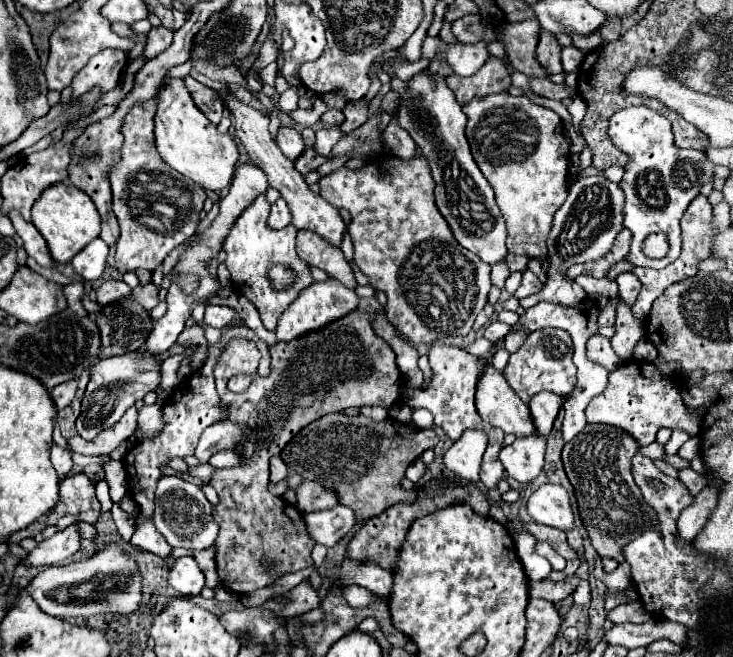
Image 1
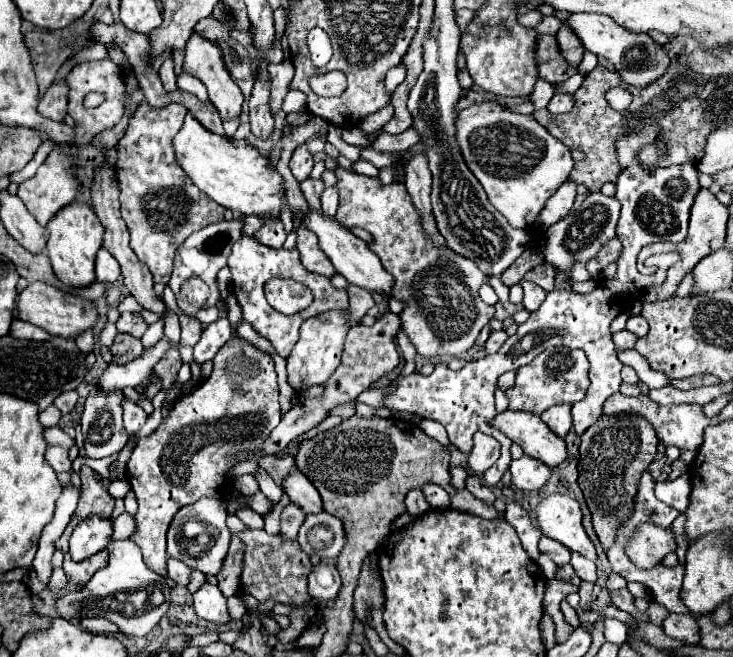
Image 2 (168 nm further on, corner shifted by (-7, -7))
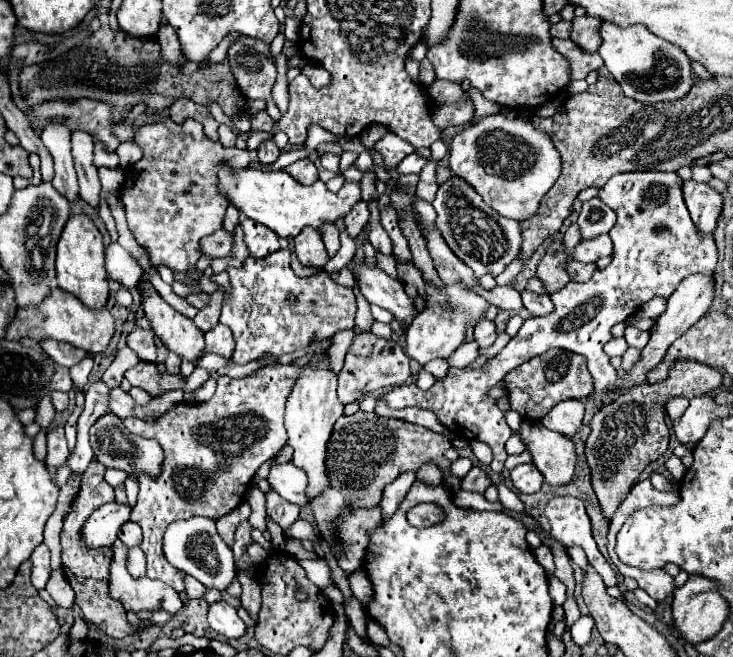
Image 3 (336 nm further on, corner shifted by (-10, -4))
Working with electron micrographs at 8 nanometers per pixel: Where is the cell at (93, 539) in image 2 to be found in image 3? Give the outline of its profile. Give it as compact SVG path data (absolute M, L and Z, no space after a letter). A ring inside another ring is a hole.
M116 501L102 505L88 517L86 525L82 527L82 543L90 549L112 545L122 523L130 519L130 511L130 505L122 505Z

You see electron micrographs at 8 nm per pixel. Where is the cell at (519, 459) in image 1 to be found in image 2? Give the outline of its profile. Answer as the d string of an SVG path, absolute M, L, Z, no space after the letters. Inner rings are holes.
M523 456L519 460L513 460L511 462L511 474L513 474L513 486L521 492L533 492L533 490L539 490L545 486L545 482L549 480L551 476L551 470L531 458L531 456Z

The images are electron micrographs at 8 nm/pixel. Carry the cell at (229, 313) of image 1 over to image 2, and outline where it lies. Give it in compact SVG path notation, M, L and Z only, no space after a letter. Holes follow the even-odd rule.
M227 318L209 324L201 334L201 340L193 346L195 362L203 364L207 360L213 360L229 338L231 338L231 324Z

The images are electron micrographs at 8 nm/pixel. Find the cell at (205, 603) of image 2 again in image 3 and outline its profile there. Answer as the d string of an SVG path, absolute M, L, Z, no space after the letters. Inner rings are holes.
M216 601L208 607L208 623L212 631L224 635L226 639L238 639L244 635L244 621L238 617L236 609L226 601Z

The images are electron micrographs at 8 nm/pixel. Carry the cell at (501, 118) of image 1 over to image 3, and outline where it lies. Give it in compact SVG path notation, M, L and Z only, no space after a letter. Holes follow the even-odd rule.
M494 113L472 121L450 139L450 169L464 177L484 201L500 215L510 219L530 219L536 215L542 197L556 183L562 169L560 151L554 147L552 137L526 119L508 119Z

